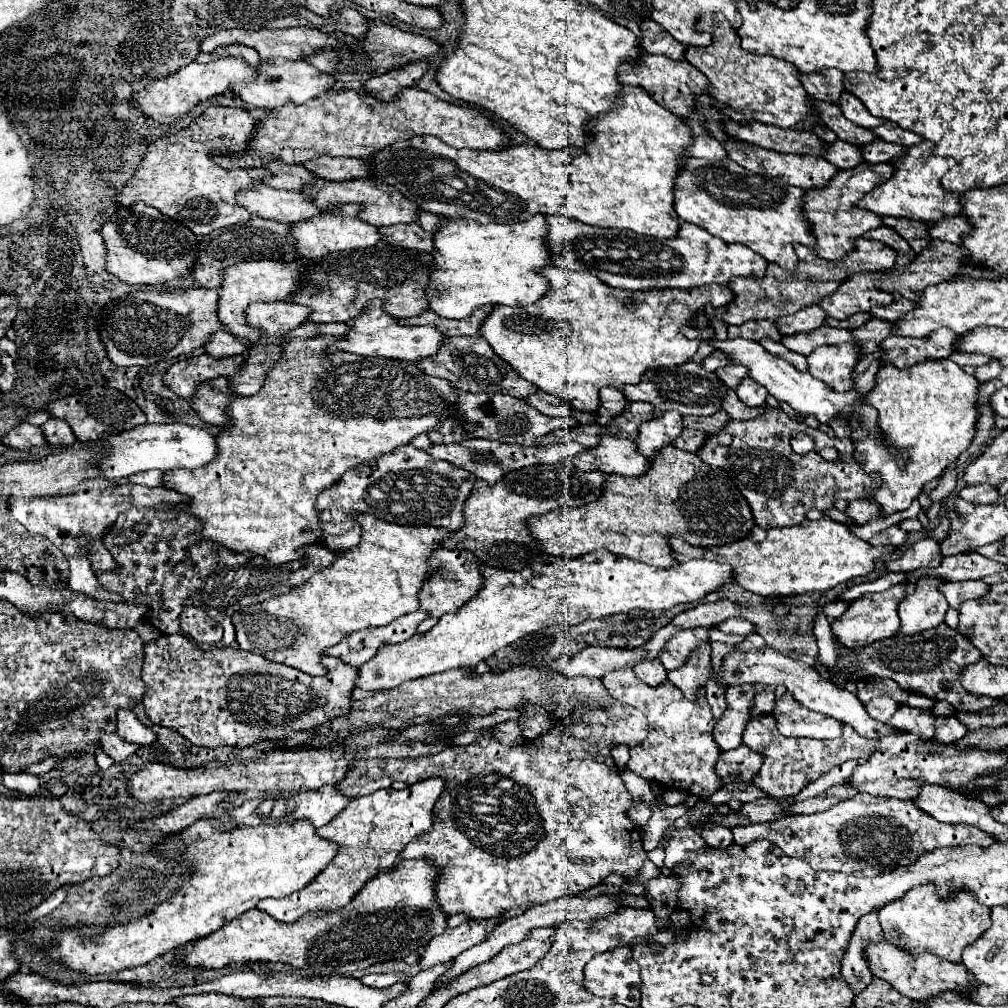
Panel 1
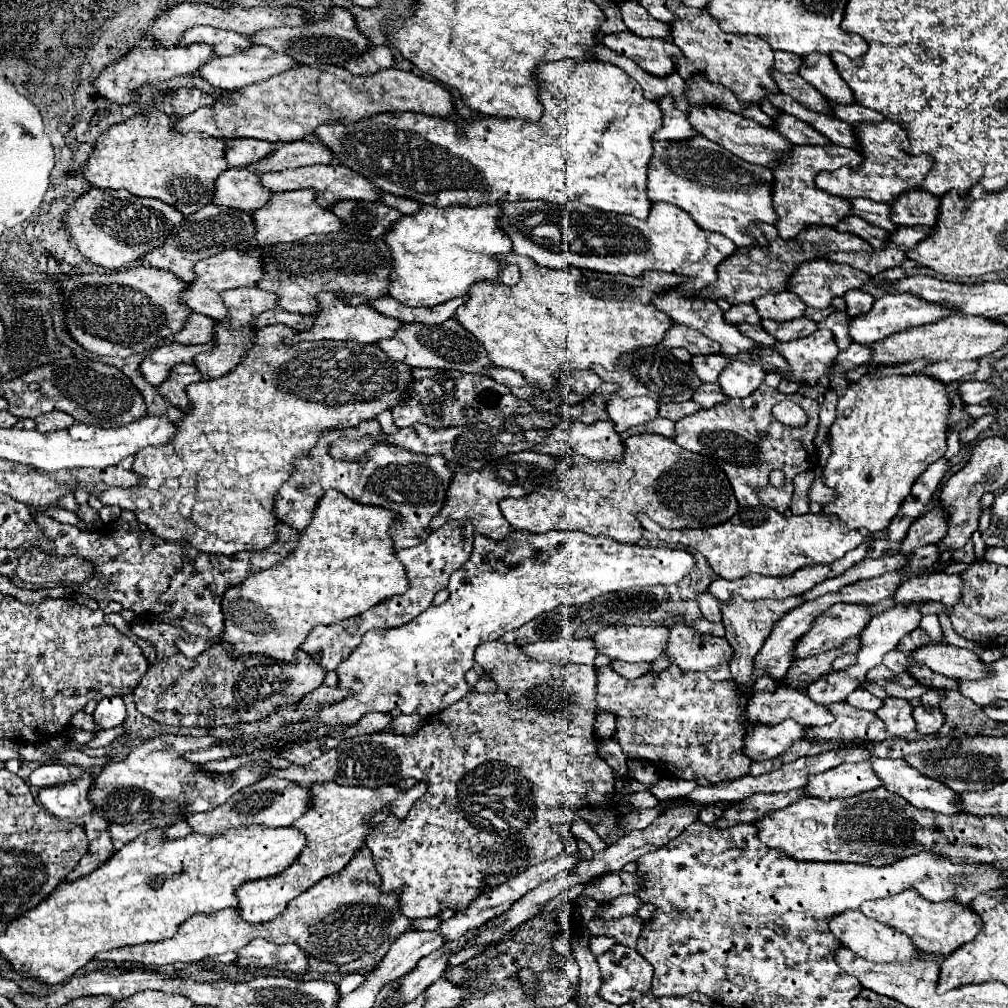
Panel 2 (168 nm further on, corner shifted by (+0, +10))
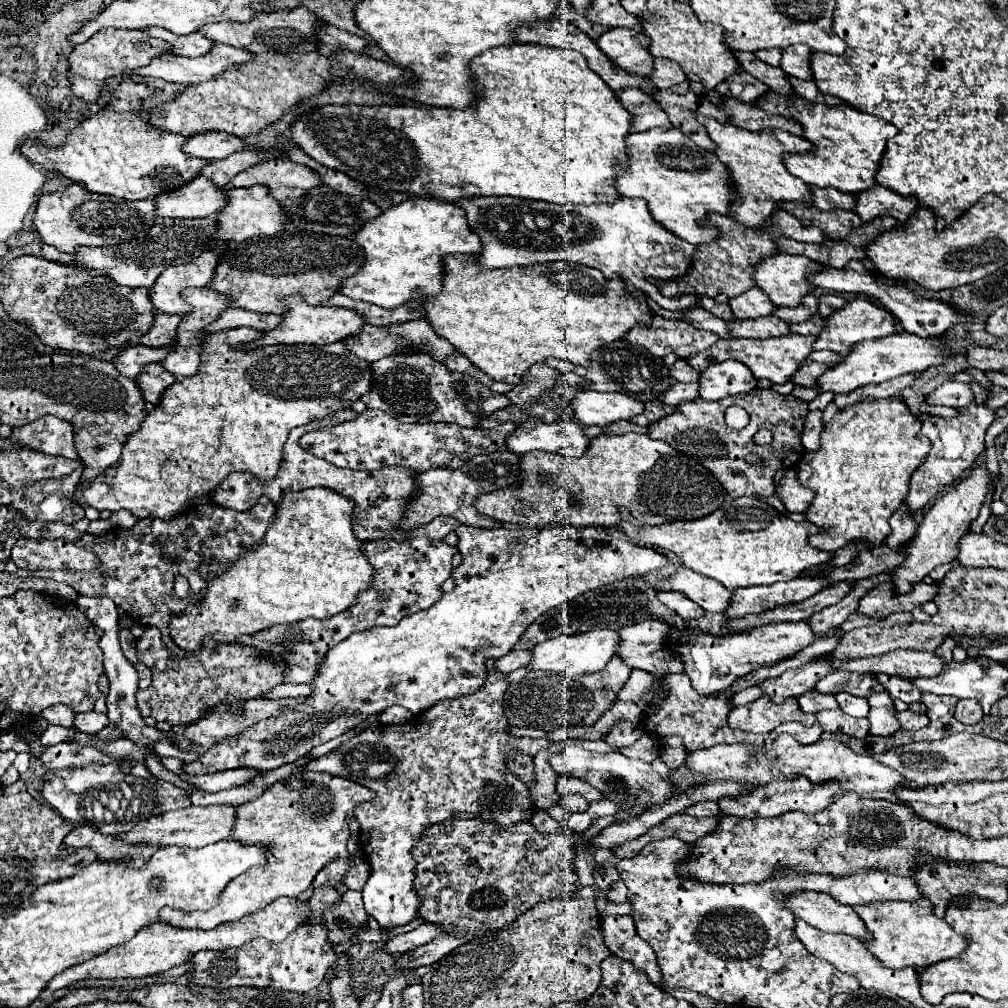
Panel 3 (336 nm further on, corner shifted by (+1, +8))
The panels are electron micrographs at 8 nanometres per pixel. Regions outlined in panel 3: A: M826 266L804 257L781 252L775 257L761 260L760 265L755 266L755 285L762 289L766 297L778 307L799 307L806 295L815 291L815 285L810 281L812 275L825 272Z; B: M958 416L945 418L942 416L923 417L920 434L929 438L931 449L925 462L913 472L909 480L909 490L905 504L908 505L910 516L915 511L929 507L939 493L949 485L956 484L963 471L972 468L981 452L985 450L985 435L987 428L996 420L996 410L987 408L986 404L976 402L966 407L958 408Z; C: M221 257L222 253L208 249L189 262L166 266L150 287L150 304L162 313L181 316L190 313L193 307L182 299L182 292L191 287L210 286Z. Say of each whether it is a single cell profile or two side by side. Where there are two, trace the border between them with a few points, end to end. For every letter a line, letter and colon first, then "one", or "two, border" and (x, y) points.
A: one
B: one
C: one

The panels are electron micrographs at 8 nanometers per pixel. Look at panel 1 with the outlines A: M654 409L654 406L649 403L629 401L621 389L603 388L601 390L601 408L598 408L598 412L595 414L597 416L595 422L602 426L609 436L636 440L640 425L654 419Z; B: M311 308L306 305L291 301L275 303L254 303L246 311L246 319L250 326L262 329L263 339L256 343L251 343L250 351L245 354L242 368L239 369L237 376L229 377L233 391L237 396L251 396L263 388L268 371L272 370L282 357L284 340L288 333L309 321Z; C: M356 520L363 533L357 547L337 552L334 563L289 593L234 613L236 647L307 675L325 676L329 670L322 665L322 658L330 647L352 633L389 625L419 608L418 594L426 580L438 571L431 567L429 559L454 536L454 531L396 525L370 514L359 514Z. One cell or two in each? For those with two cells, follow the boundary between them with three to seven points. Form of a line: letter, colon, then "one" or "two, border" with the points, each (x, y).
A: two, border (630, 401), (626, 408), (603, 427)
B: one
C: one

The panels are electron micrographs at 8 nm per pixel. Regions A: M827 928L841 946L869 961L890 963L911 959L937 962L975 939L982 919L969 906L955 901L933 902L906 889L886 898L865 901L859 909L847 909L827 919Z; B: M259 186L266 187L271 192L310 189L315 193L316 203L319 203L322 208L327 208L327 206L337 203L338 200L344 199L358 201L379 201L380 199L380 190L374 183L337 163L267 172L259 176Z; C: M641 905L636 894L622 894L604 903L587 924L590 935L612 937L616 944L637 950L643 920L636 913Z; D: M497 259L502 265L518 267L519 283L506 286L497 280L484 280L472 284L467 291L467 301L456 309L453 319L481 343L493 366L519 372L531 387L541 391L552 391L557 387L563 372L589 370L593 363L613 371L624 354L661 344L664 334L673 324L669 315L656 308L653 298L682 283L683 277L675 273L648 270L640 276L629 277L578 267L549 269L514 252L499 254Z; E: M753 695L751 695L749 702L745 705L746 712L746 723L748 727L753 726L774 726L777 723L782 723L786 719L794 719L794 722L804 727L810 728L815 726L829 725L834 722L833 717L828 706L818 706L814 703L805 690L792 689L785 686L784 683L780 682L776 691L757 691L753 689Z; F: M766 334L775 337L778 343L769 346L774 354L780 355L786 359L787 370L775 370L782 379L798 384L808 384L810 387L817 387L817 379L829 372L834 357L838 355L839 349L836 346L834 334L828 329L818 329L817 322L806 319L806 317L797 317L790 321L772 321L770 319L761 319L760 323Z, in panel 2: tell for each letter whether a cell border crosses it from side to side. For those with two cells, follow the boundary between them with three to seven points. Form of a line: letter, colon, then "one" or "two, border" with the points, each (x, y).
A: two, border (859, 909), (868, 917), (889, 925), (904, 934), (910, 940), (910, 944), (918, 957)
B: one
C: two, border (636, 915), (624, 914), (611, 920), (606, 920), (599, 916), (595, 917)
D: one
E: one
F: two, border (817, 328), (806, 336), (779, 342)

